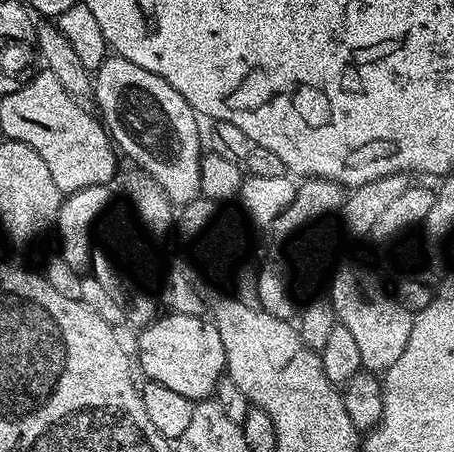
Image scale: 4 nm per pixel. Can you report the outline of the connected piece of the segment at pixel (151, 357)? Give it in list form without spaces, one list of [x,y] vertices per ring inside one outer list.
[[[164,315],[137,332],[137,366],[138,363],[142,366],[149,382],[168,385],[168,389],[180,393],[180,397],[191,401],[211,398],[226,369],[224,341],[220,341],[216,325],[207,320],[205,323],[198,315]]]

